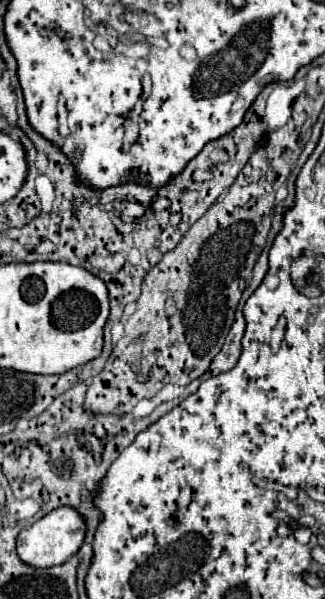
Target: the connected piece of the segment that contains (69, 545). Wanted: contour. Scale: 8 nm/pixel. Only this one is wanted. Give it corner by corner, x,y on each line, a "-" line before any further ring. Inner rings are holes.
70,506
56,508
18,534
18,538
16,538
18,558
24,564
36,566
36,568
48,568
48,566
64,564
70,556
74,556
80,550
82,540
84,540
84,532
86,532
84,520
74,508
70,508

